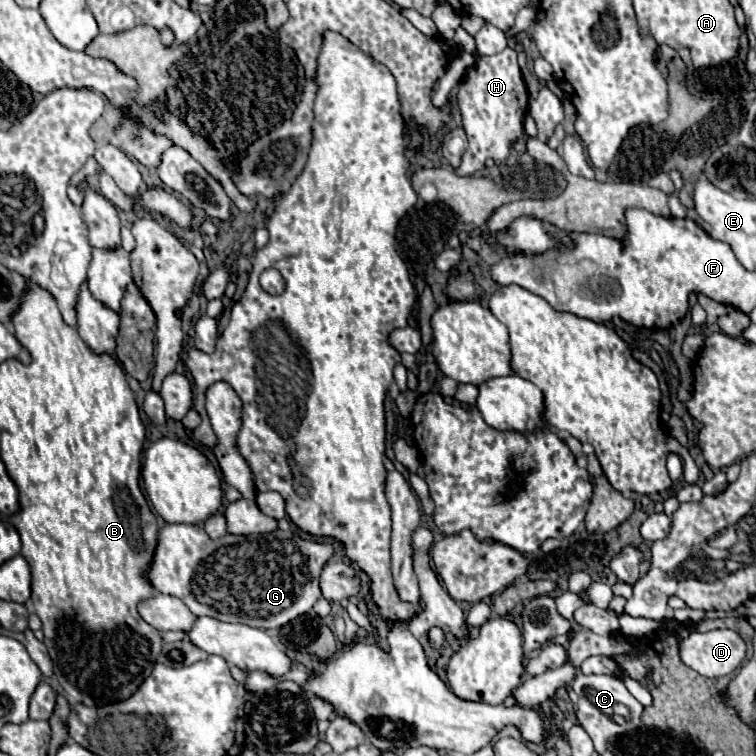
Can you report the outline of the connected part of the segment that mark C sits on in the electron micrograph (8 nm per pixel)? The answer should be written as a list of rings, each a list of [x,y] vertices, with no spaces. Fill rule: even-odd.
[[[578,672],[572,682],[572,690],[580,696],[578,710],[576,710],[578,722],[588,732],[588,736],[594,740],[594,748],[598,750],[598,754],[604,752],[608,738],[640,728],[640,714],[644,706],[626,690],[624,682],[620,682],[618,678],[604,676],[604,674],[586,676]]]

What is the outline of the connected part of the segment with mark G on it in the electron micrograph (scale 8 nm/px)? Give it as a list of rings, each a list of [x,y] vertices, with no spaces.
[[[164,524],[158,532],[158,544],[146,570],[148,582],[162,594],[180,598],[194,616],[210,616],[222,622],[240,622],[254,628],[280,628],[286,622],[312,610],[322,598],[320,574],[324,564],[334,558],[334,546],[328,542],[304,540],[294,532],[274,530],[270,534],[234,536],[226,534],[212,540],[202,526]]]

